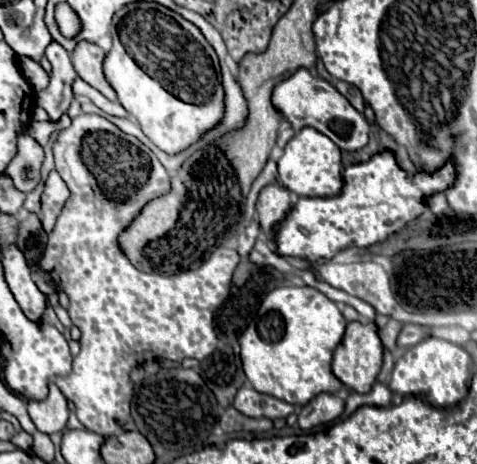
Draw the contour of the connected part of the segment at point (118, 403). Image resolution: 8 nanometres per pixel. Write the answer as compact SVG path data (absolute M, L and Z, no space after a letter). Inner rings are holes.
M83 113L73 117L73 123L67 129L59 131L59 137L53 145L53 155L55 169L67 183L71 197L67 199L63 213L49 233L49 243L39 261L39 269L47 271L55 285L69 295L69 317L73 325L81 329L81 351L73 359L71 373L65 377L55 377L53 383L69 401L75 403L75 413L89 431L103 437L113 437L123 433L123 425L129 419L129 403L133 393L129 373L137 361L141 361L145 351L155 351L155 359L173 359L177 363L181 363L185 357L201 361L215 351L217 335L213 329L213 313L227 299L239 255L235 249L219 247L212 251L211 257L203 265L174 274L173 285L159 285L157 271L155 275L135 269L131 261L123 257L123 251L117 245L119 233L133 221L139 209L143 209L151 197L159 197L159 193L167 193L169 189L169 175L153 151L139 139L125 135L105 117Z

